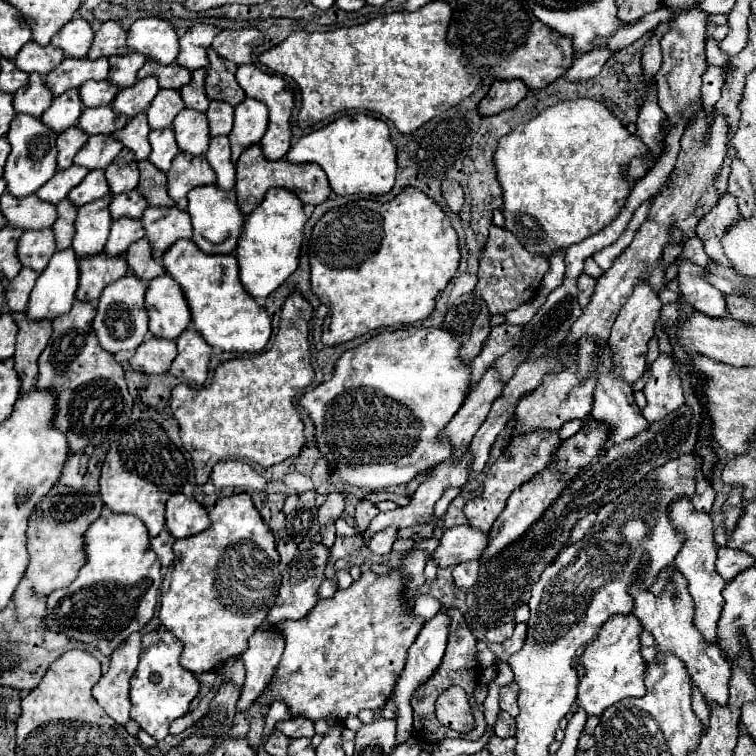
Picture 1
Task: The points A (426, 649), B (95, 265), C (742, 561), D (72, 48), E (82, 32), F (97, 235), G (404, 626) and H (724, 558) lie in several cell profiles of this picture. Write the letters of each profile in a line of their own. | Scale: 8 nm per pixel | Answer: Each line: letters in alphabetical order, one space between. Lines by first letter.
A
B
C H
D E
F
G

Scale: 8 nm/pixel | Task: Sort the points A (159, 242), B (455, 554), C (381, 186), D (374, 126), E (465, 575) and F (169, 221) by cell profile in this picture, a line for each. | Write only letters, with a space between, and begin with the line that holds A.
A F
B
C D
E

